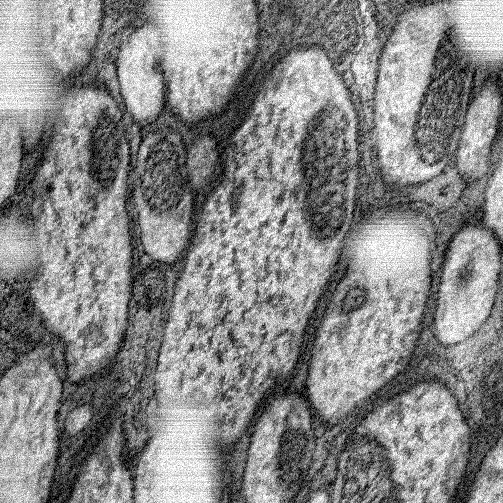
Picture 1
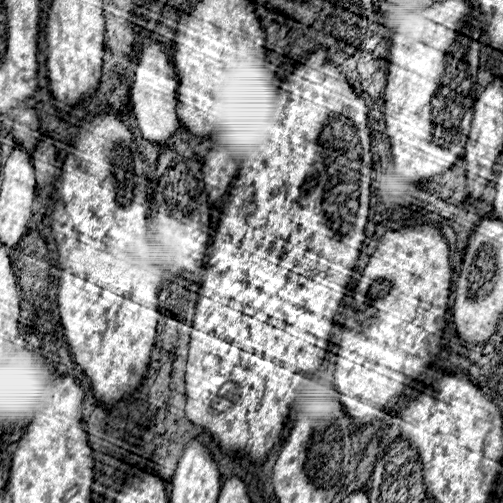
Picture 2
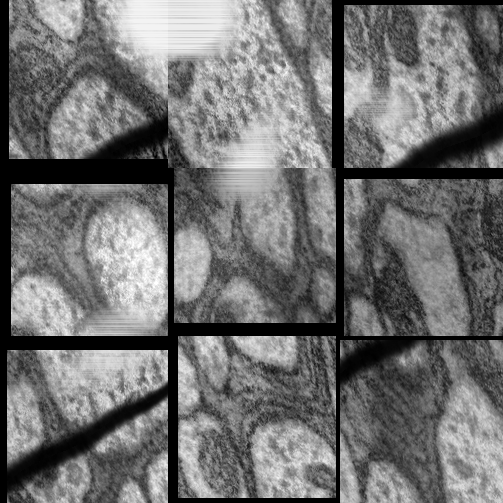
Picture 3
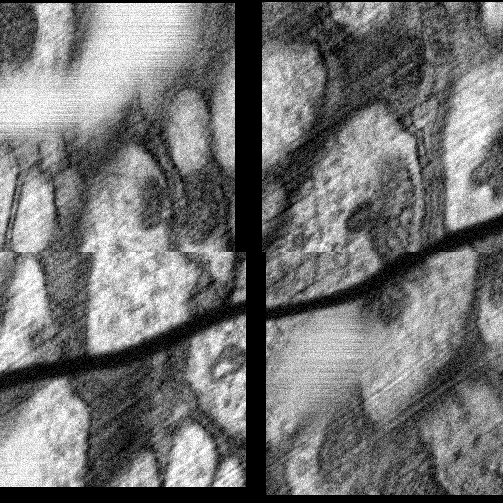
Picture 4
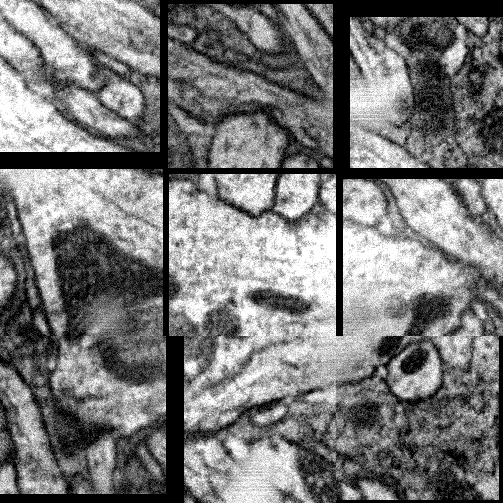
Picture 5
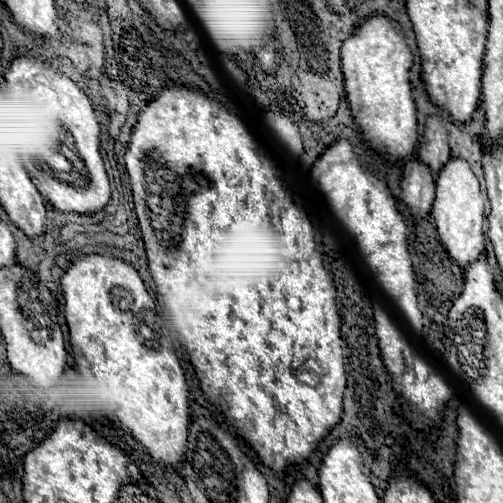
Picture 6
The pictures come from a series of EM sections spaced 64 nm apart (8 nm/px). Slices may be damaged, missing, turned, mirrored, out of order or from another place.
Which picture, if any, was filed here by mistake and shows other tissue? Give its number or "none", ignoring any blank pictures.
5

